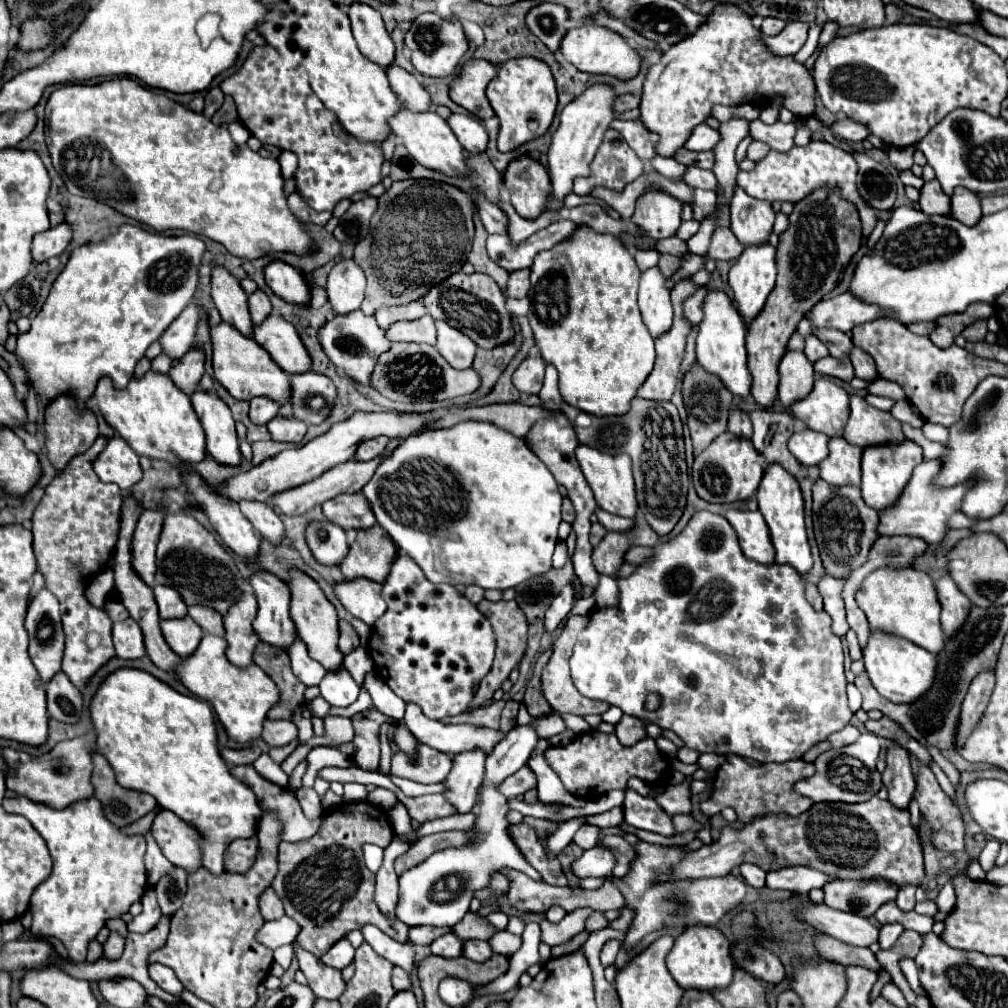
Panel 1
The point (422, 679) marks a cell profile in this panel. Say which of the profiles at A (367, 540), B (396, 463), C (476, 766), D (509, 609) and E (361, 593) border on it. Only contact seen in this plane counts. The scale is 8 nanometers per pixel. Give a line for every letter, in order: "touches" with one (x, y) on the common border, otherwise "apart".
A: touches (388, 573)
B: touches (426, 576)
C: apart
D: touches (495, 642)
E: touches (385, 605)

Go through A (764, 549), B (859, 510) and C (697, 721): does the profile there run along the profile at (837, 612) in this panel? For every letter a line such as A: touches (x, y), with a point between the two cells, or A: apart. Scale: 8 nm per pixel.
A: apart
B: touches (835, 576)
C: touches (831, 624)

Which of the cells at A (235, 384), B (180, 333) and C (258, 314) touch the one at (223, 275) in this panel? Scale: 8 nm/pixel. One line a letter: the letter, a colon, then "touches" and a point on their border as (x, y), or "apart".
A: touches (237, 328)
B: apart
C: touches (249, 312)

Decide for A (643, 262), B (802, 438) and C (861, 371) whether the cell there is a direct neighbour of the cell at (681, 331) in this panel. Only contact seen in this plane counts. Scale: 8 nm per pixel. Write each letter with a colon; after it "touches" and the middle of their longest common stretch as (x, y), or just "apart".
A: apart
B: apart
C: apart

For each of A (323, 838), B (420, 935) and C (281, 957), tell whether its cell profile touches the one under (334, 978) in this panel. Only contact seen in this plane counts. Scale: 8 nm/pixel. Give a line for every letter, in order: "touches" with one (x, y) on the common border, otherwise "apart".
A: touches (306, 951)
B: apart
C: touches (293, 950)

